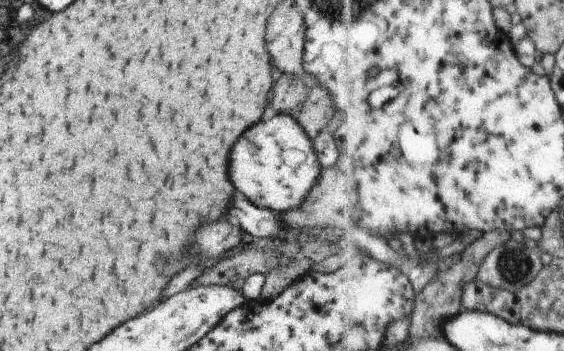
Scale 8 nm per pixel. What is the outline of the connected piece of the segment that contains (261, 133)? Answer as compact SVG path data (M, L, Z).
M278 113L270 120L262 120L254 126L250 126L236 142L236 146L230 152L230 180L236 186L238 192L242 192L252 204L283 213L300 206L320 176L321 164L316 156L312 141L306 131L299 125L297 119L285 113Z

